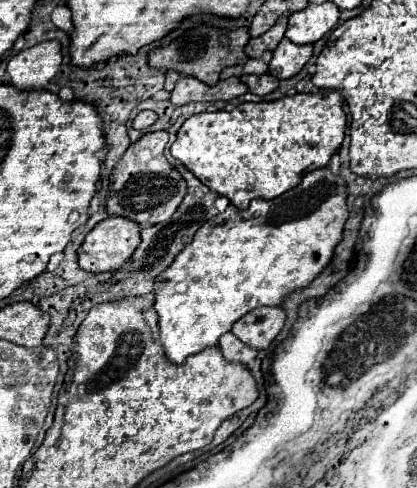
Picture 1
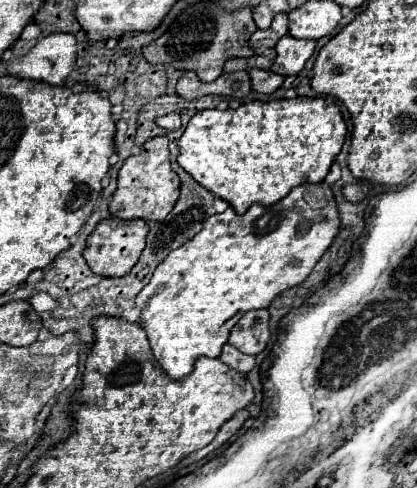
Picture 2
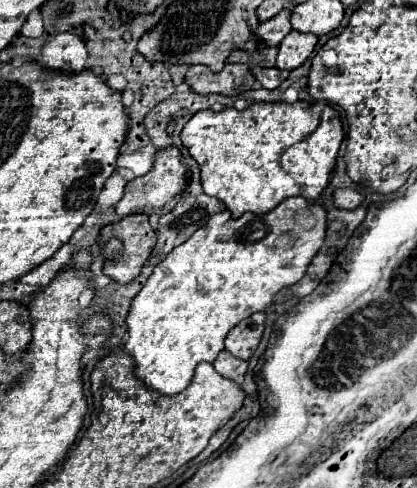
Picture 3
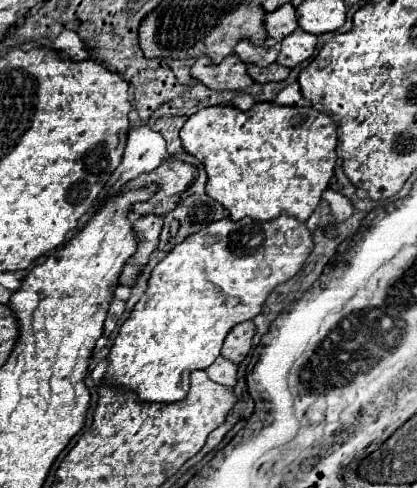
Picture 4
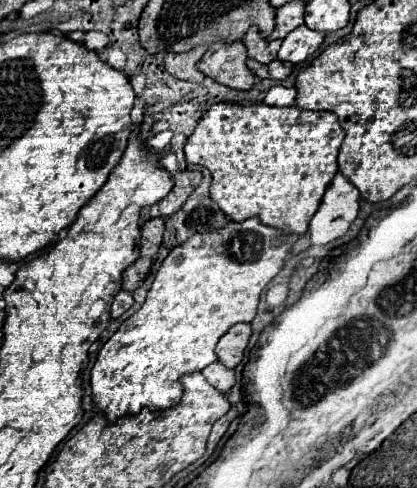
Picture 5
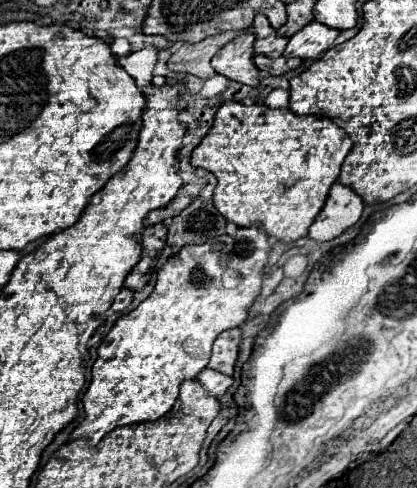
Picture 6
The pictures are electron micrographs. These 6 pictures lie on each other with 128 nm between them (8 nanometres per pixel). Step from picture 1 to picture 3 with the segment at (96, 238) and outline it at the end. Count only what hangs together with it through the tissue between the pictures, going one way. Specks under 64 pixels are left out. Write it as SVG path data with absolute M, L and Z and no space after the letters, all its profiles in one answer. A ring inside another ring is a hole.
M132 214L120 222L104 226L100 230L98 244L104 244L110 238L118 238L122 242L122 250L116 260L104 262L102 272L120 284L128 284L140 274L140 268L148 260L156 242L156 232L152 230L148 216Z

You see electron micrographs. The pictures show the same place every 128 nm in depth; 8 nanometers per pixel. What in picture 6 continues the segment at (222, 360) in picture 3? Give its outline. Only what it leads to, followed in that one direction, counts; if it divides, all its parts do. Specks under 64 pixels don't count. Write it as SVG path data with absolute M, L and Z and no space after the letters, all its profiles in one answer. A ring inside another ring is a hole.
M204 368L198 376L198 380L202 382L202 386L212 392L212 396L222 396L230 386L232 386L232 376L224 376L212 368Z

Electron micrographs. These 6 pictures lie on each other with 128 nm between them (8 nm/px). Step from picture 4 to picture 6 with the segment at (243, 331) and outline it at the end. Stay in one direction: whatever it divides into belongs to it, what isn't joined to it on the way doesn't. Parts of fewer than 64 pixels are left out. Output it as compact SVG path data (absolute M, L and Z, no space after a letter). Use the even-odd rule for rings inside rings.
M232 328L222 332L216 342L214 342L214 352L210 358L210 368L230 376L240 352L240 340L242 340L242 330L240 328Z

